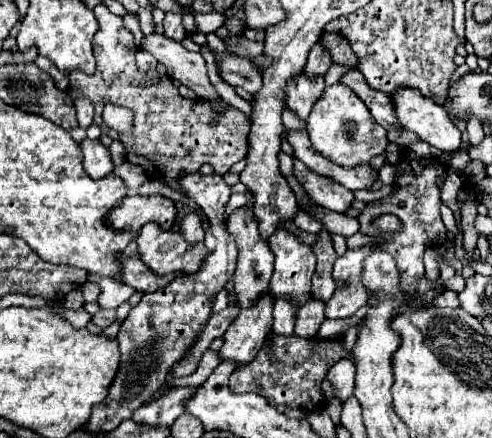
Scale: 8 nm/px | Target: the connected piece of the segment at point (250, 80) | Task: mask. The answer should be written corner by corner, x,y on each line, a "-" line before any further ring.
226,52
222,60
218,60
218,70
222,80
234,88
244,88
250,94
256,94
262,88
260,72
248,60
234,58
230,52

